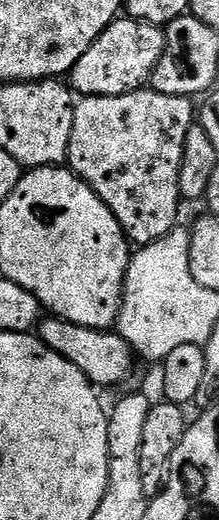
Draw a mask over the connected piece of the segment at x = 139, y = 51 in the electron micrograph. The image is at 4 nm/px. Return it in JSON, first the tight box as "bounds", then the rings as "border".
{"bounds":[68,18,166,97],"border":[[[116,18],[98,35],[96,42],[82,52],[82,57],[72,66],[68,73],[68,84],[79,97],[87,96],[122,96],[126,92],[137,92],[145,89],[150,83],[150,76],[156,70],[166,45],[165,31],[157,24],[149,24],[143,20]]]}

